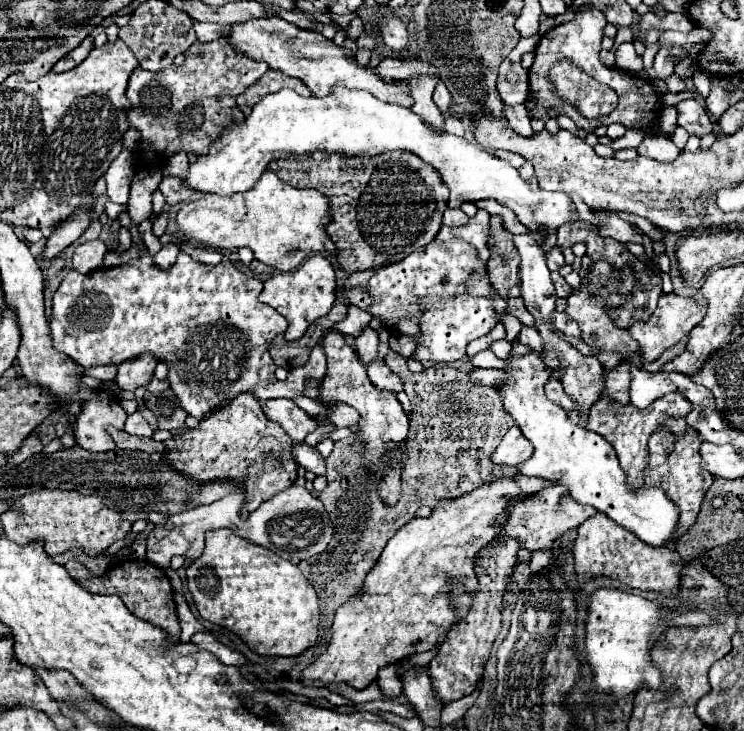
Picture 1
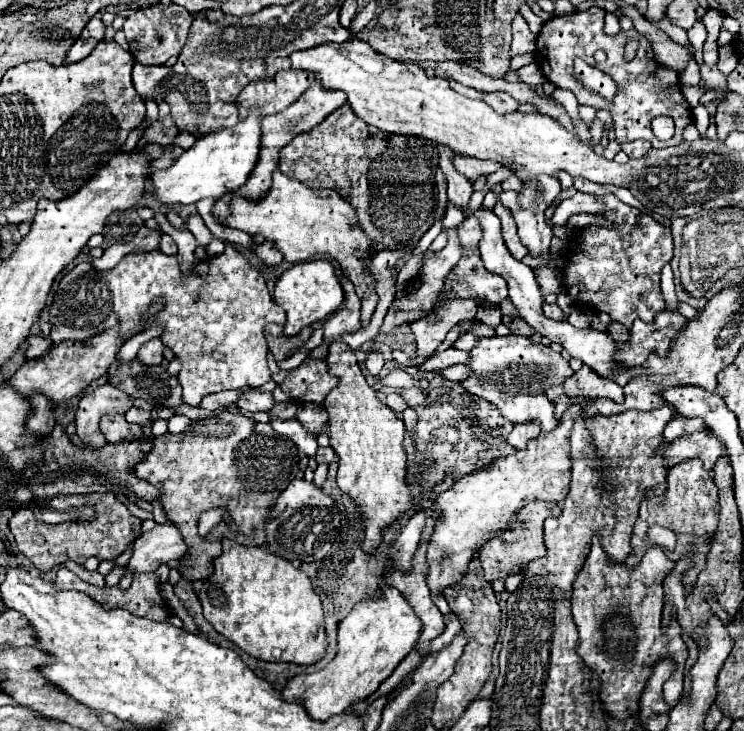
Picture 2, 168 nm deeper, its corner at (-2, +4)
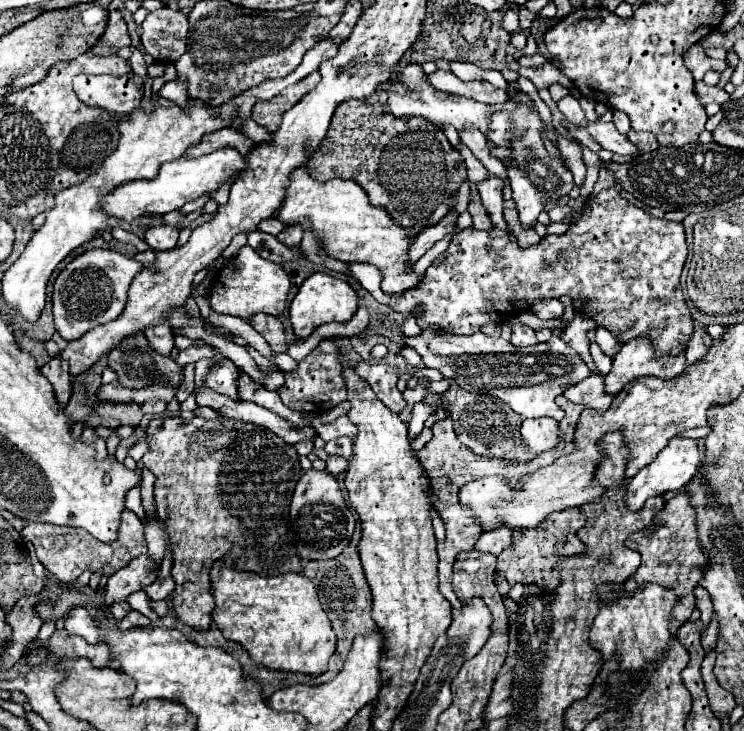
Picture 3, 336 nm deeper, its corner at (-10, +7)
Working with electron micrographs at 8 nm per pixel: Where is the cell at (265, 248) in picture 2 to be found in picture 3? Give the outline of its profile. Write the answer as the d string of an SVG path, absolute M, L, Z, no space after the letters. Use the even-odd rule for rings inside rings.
M284 228L278 236L276 236L282 244L286 244L288 248L294 248L300 244L302 240L302 228Z

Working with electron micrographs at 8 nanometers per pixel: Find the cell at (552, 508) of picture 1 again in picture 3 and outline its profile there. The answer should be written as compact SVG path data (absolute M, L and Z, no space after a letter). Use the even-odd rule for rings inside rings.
M566 508L562 512L552 512L540 526L536 528L514 528L512 544L498 554L496 558L496 588L502 596L508 594L510 586L516 582L522 584L538 584L542 590L554 592L558 586L558 576L554 564L558 556L572 556L584 552L584 544L576 538L576 530L584 526L584 516L578 508Z

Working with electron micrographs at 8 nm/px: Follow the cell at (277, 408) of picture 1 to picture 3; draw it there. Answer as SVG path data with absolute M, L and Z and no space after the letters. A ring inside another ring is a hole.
M224 360L220 364L214 364L214 368L210 370L210 376L206 380L206 386L218 394L230 396L232 400L240 400L238 378L240 378L238 366L232 360Z

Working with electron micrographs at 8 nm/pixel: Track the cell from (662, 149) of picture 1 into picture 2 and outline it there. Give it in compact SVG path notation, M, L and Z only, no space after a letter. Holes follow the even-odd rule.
M632 141L632 143L622 145L622 151L624 151L630 159L636 159L636 157L646 155L650 147L652 147L652 145L650 145L650 141Z

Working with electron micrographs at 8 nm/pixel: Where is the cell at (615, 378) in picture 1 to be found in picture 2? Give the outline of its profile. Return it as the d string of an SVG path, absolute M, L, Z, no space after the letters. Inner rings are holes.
M582 365L570 379L564 381L564 393L568 397L584 397L584 399L610 399L614 403L622 403L622 387L610 379L602 379L596 371Z

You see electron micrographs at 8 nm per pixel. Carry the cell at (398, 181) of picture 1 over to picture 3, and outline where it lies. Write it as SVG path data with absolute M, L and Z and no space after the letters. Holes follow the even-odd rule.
M374 92L372 96L362 100L342 102L334 112L334 118L322 148L312 156L308 164L308 172L322 182L330 178L354 180L356 184L364 188L370 204L382 206L400 228L410 232L410 238L412 238L420 234L422 230L438 224L450 212L452 198L456 196L456 190L466 178L466 164L462 156L450 146L444 132L434 128L434 124L426 124L426 120L390 118L386 116L386 112L382 114L380 102L382 102L380 92Z

